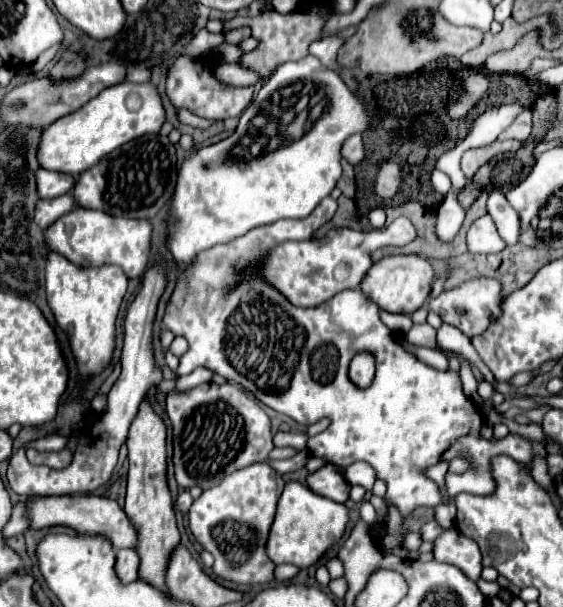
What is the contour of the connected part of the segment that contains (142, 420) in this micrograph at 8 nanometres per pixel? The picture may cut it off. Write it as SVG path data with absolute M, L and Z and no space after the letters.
M148 397L142 399L138 413L130 425L128 431L128 461L130 461L130 469L128 469L128 493L126 493L126 503L124 509L128 513L128 517L134 521L134 525L138 527L138 555L140 555L140 579L152 583L154 587L168 591L164 585L164 569L168 563L168 557L172 553L172 549L178 545L180 541L180 531L178 531L178 523L176 523L176 513L174 513L174 501L168 489L168 481L166 481L166 425L162 421L162 417L152 409Z

